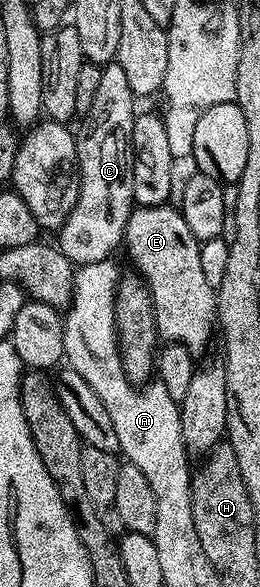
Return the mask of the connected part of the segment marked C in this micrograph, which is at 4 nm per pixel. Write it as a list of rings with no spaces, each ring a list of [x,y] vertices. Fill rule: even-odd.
[[[114,61],[106,64],[103,67],[101,73],[101,81],[97,85],[97,97],[93,97],[93,105],[89,109],[89,113],[82,116],[79,131],[77,127],[77,138],[75,141],[75,154],[79,157],[79,196],[77,201],[67,220],[63,222],[63,226],[59,228],[57,232],[57,246],[59,251],[66,259],[71,262],[72,265],[82,265],[84,263],[92,263],[93,261],[101,261],[102,259],[112,258],[116,253],[115,250],[120,250],[123,243],[123,231],[127,227],[127,222],[131,216],[133,208],[136,206],[135,194],[133,193],[133,161],[135,160],[135,154],[131,152],[131,138],[133,137],[133,121],[137,114],[137,97],[133,93],[133,89],[129,89],[129,80],[126,79],[124,71],[121,69],[121,65]]]

